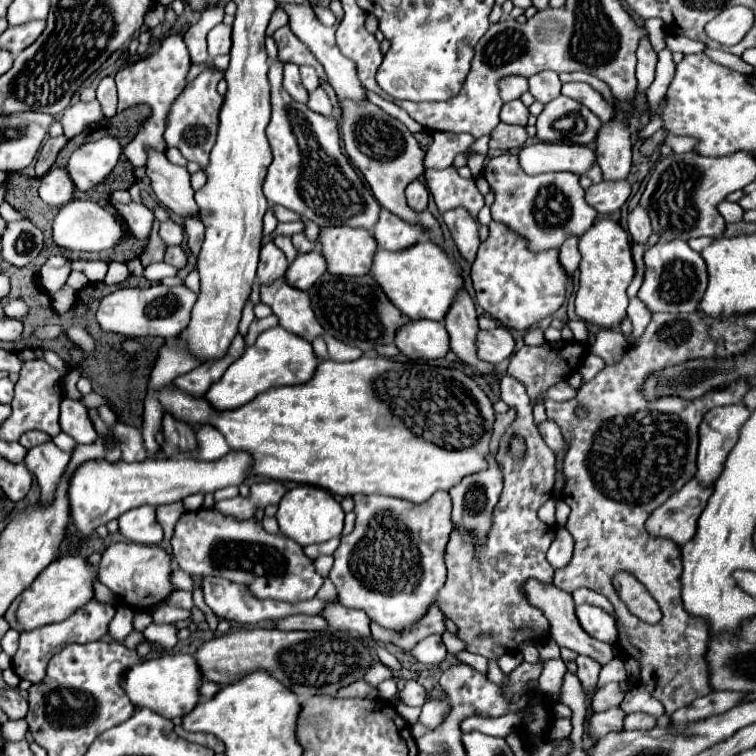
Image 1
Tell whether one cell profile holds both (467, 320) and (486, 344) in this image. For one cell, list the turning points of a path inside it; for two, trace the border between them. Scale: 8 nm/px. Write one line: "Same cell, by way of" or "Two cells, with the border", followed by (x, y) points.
Two cells, with the border (480, 330), (476, 341), (478, 357), (481, 360), (484, 360), (486, 363), (496, 365)

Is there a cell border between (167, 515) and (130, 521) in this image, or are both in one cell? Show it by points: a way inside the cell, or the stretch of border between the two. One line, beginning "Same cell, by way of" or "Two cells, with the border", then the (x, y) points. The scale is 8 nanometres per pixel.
Two cells, with the border (155, 507), (155, 516), (157, 517), (157, 520), (160, 522), (161, 528), (163, 529), (164, 539)

